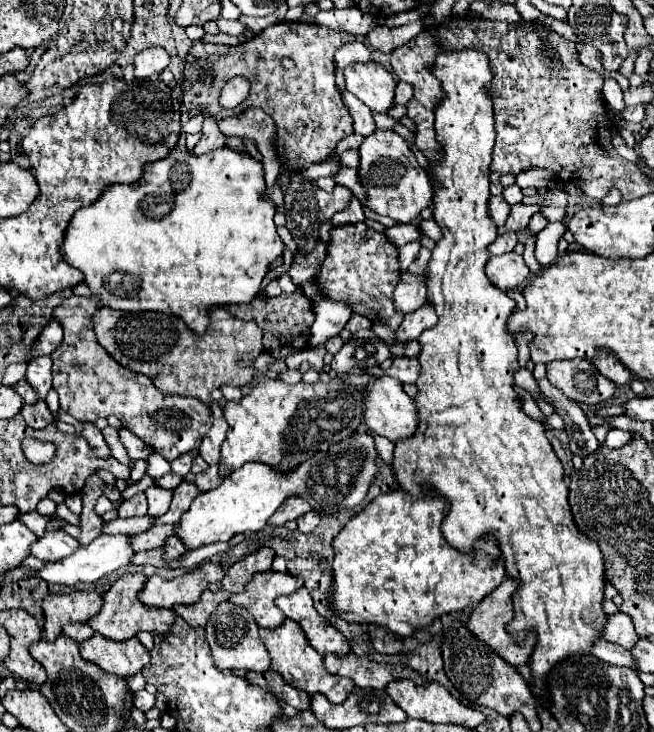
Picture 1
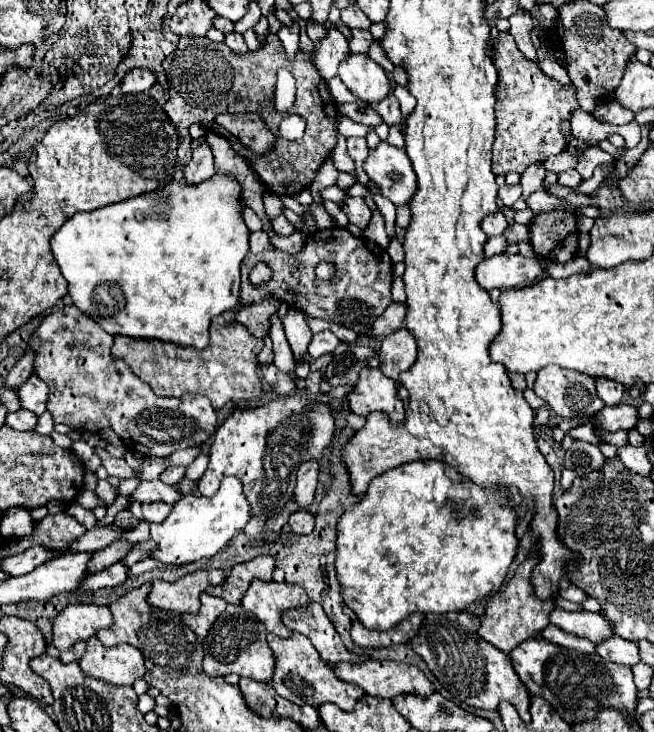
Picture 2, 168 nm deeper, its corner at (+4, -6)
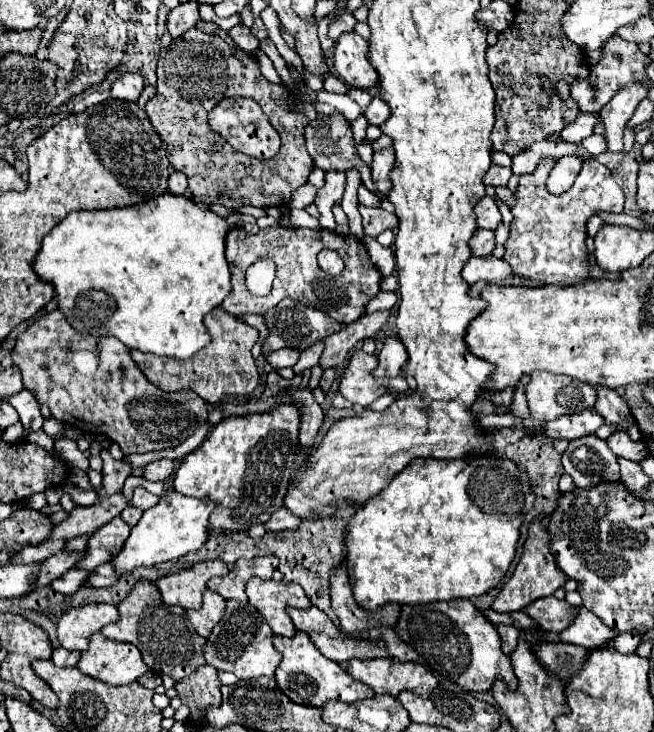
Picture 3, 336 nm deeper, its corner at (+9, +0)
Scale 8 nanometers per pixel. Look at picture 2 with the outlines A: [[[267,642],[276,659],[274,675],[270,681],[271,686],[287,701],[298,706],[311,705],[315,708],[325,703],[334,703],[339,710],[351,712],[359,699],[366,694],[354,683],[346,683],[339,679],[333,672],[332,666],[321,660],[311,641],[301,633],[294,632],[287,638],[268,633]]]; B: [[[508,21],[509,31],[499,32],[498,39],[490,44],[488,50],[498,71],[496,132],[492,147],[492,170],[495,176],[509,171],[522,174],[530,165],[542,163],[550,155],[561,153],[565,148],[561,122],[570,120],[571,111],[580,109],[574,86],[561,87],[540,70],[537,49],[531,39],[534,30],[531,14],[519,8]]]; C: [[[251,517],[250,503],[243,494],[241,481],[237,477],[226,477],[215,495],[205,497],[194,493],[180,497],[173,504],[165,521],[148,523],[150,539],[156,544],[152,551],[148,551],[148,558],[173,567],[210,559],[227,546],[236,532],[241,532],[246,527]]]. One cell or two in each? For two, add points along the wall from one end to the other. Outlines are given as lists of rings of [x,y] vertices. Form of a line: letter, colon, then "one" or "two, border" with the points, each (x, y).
A: one
B: two, border (508, 31), (518, 50), (539, 66)
C: one

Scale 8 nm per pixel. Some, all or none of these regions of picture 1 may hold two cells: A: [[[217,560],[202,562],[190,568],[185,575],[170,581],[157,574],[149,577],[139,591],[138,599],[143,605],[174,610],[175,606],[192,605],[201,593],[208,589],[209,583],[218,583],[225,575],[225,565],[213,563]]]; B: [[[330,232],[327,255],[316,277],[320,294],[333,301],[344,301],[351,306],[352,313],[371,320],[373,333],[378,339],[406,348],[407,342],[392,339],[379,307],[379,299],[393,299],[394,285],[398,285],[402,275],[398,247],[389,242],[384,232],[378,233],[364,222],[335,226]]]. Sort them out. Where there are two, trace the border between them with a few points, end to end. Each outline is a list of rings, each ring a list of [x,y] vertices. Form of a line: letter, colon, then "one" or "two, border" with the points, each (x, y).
A: one
B: one

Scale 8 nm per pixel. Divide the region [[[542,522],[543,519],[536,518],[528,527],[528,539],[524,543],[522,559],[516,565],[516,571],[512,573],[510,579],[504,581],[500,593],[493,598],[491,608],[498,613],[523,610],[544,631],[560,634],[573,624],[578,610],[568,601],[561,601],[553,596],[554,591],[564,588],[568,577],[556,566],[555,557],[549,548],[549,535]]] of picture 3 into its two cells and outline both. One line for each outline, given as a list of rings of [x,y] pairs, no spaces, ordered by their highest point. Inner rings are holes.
[[[536,518],[528,527],[528,539],[524,543],[522,559],[516,565],[516,571],[512,573],[510,579],[504,581],[500,593],[493,598],[491,603],[493,611],[505,613],[524,610],[530,603],[540,598],[551,597],[554,591],[564,588],[568,577],[556,566],[555,557],[549,548],[549,535],[542,522],[543,519]]]
[[[554,596],[540,598],[527,605],[523,611],[544,631],[553,631],[558,634],[569,628],[578,614],[577,608],[568,601],[561,601]]]

